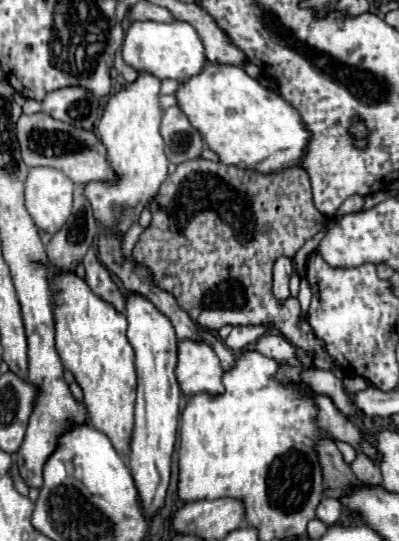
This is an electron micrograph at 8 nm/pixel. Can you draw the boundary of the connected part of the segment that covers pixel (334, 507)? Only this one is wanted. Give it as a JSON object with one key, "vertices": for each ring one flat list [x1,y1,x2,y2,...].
{"vertices":[[322,499,316,511,316,519,320,519,326,525,336,525,342,517,342,505,338,499]]}

